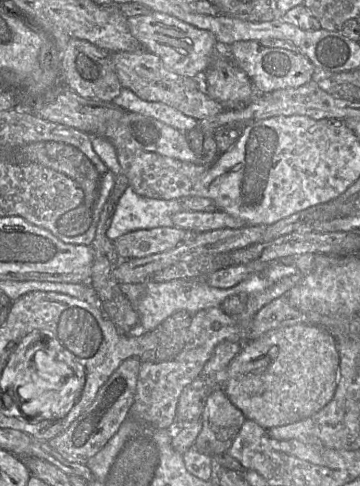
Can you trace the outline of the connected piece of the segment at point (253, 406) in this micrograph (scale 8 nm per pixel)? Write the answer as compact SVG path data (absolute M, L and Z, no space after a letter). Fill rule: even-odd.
M298 323L267 332L259 339L243 342L241 351L224 374L228 399L246 417L266 430L305 419L322 409L333 398L339 374L336 337L328 330L309 323Z

